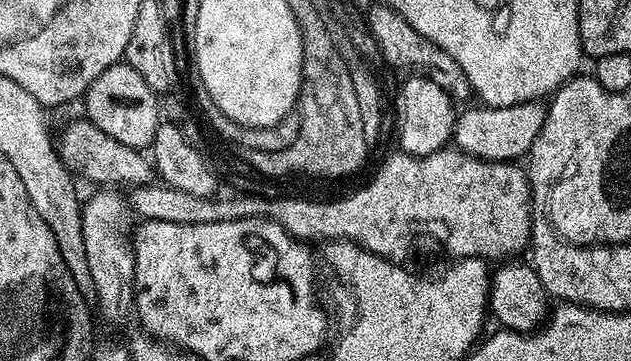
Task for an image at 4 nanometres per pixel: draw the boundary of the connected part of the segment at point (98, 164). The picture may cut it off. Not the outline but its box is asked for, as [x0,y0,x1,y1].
[54,120,154,188]

